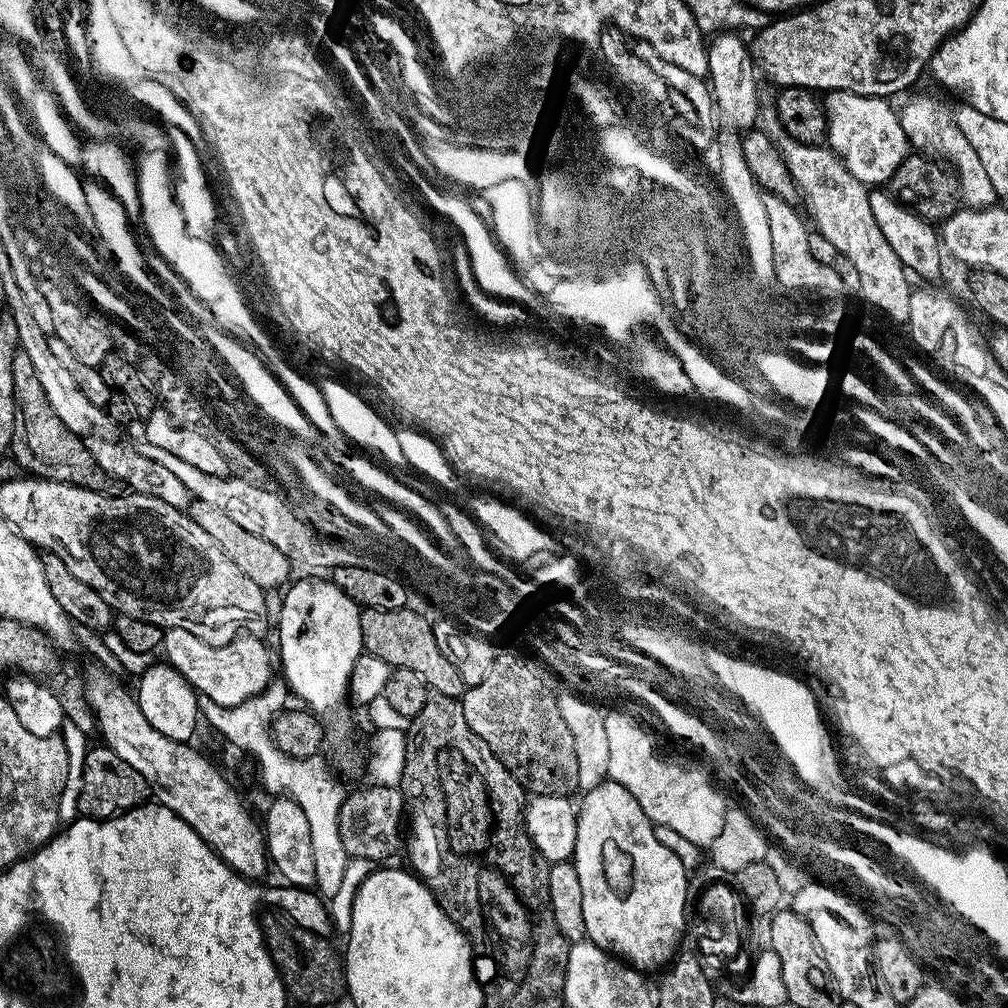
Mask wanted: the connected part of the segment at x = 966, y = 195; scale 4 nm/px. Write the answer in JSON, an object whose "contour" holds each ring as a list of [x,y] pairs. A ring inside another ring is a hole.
{"contour":[[[909,95],[904,105],[899,105],[898,115],[902,122],[902,130],[906,134],[909,145],[917,153],[923,154],[937,162],[943,161],[956,174],[956,181],[960,187],[961,201],[970,208],[986,208],[997,203],[998,197],[994,184],[986,175],[985,168],[974,150],[970,146],[966,134],[956,124],[953,109],[947,108],[936,96]]]}

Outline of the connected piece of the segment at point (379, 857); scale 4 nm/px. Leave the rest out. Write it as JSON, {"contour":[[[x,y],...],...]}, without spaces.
{"contour":[[[369,783],[368,788],[352,792],[344,801],[339,801],[336,825],[346,846],[349,858],[370,859],[375,862],[388,862],[400,848],[400,831],[406,828],[404,793],[399,787],[387,788],[381,784]]]}

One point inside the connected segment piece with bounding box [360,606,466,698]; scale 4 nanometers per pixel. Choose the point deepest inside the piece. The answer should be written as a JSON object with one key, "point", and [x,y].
{"point":[403,639]}

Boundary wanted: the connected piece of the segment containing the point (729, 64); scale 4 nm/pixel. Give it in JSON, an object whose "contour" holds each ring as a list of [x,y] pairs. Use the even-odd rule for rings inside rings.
{"contour":[[[724,30],[711,37],[708,44],[708,74],[707,83],[711,87],[712,99],[715,111],[718,113],[719,123],[728,128],[740,128],[748,130],[757,123],[761,115],[760,94],[756,90],[757,69],[750,55],[747,43],[739,40],[737,33],[732,30]],[[757,115],[757,116],[756,116]]]}

